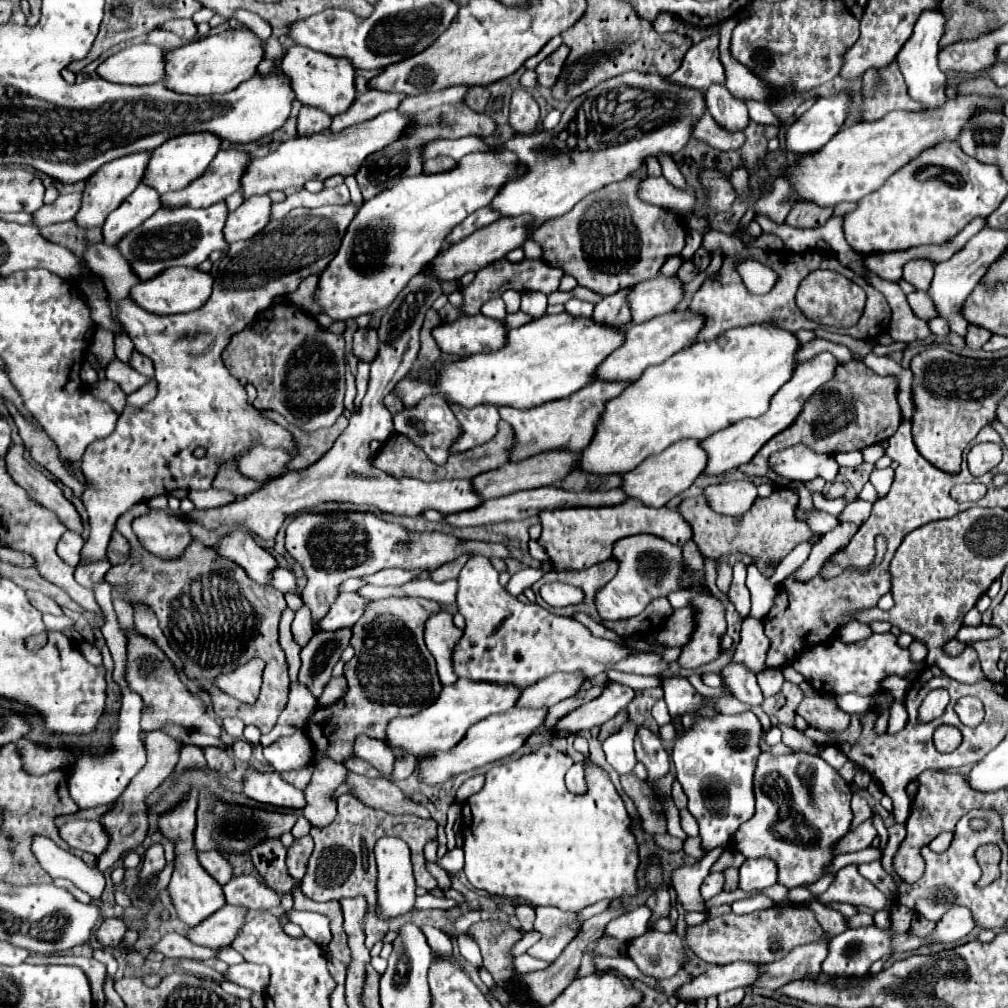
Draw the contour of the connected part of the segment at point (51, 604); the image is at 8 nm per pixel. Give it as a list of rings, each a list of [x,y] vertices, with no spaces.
[[[28,593],[28,599],[42,613],[52,613],[52,615],[62,615],[64,613],[62,607],[54,599],[50,599],[50,597],[42,595],[42,593]]]

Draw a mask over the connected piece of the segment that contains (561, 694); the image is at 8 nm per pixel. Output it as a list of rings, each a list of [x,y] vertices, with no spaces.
[[[582,671],[550,675],[548,679],[540,679],[538,683],[526,687],[516,705],[520,705],[520,707],[526,705],[526,707],[534,707],[534,709],[552,707],[552,705],[576,695],[580,691],[580,687],[584,685],[584,681],[586,681],[586,675]]]

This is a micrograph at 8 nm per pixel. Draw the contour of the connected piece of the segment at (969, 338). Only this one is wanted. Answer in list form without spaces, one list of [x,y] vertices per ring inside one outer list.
[[[968,325],[968,335],[966,335],[966,347],[968,349],[980,349],[988,339],[992,337],[990,331],[986,329],[980,329],[980,327],[974,327],[974,325]]]

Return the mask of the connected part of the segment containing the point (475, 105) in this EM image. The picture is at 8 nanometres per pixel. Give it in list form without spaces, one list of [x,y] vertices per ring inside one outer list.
[[[472,87],[466,93],[466,105],[472,107],[476,113],[482,113],[488,101],[490,101],[490,91],[486,87]]]

